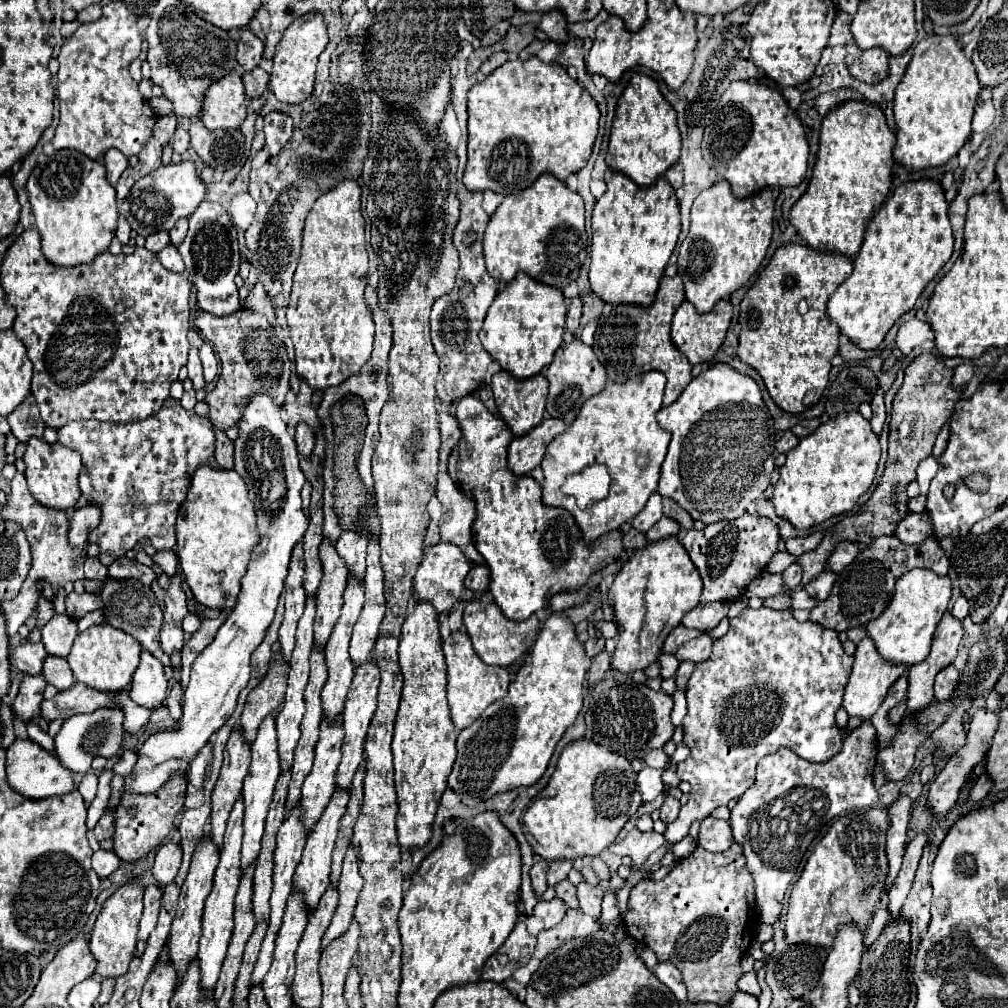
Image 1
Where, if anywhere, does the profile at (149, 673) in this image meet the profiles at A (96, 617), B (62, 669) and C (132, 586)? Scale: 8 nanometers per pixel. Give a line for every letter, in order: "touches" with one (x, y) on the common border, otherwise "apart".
A: apart
B: apart
C: touches (154, 655)

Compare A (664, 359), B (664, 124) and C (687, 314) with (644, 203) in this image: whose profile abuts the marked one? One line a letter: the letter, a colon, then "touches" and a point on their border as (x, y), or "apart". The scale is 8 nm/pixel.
A: touches (650, 303)
B: touches (634, 181)
C: apart

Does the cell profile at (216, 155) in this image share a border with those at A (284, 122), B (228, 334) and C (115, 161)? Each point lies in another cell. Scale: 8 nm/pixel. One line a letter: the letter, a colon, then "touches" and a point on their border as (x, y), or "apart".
A: apart
B: apart
C: apart

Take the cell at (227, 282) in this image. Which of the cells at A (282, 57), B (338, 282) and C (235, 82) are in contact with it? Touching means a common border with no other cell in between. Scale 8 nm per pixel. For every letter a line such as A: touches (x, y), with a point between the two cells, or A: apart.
A: apart
B: apart
C: apart

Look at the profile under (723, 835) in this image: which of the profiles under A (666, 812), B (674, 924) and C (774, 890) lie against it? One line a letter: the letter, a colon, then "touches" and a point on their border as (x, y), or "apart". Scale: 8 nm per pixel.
A: apart
B: touches (714, 851)
C: touches (731, 831)

